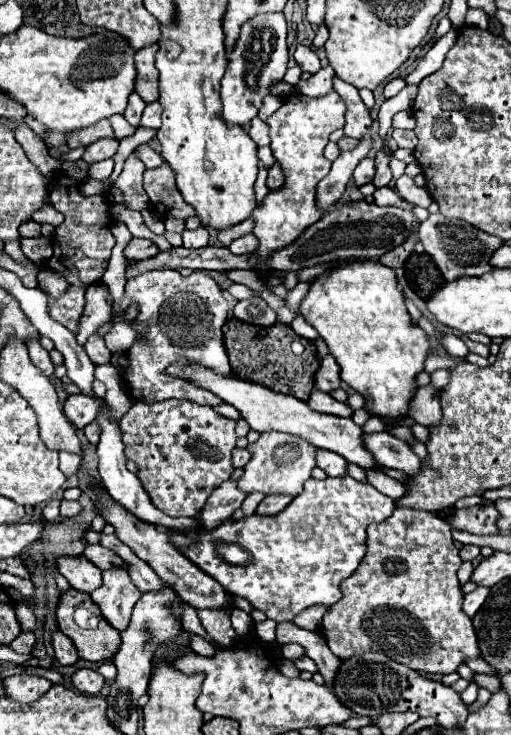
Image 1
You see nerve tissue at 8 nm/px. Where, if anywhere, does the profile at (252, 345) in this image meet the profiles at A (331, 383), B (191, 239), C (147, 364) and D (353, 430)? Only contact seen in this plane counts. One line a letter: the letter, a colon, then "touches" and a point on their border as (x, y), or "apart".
A: touches (315, 373)
B: apart
C: touches (225, 349)
D: touches (269, 388)

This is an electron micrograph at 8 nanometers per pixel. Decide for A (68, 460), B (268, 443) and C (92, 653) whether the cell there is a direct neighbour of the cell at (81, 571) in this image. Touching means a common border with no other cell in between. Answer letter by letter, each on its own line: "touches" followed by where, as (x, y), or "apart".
A: apart
B: apart
C: touches (79, 591)

